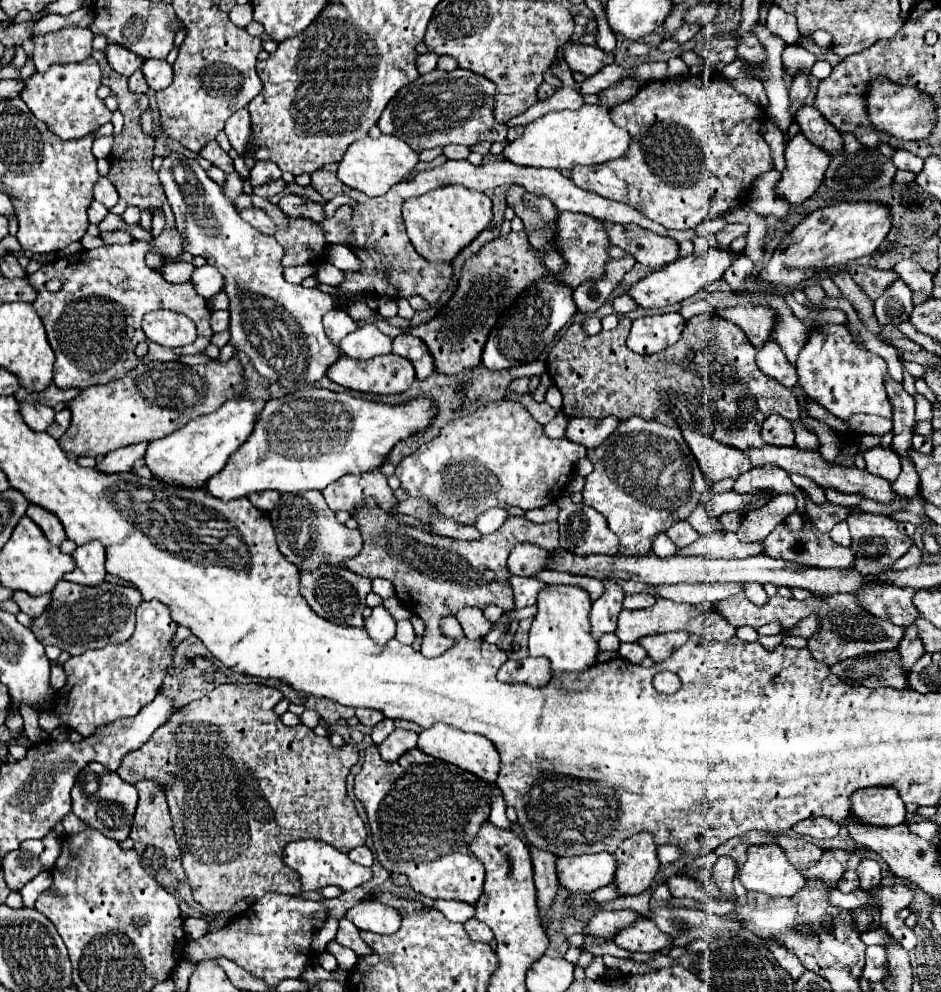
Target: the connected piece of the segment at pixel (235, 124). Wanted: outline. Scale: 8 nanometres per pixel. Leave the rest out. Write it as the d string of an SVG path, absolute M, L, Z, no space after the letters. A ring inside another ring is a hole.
M244 107L244 109L238 109L230 119L228 119L228 125L224 127L228 139L230 139L230 145L240 151L242 149L242 157L246 161L246 167L250 169L252 163L254 163L254 157L248 153L248 139L252 135L252 121L250 121L250 111Z

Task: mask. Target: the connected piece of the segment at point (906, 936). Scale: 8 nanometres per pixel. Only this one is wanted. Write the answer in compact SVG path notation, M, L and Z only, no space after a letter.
M890 885L890 887L878 887L872 889L870 895L876 895L882 903L882 927L890 931L894 939L900 941L900 945L906 951L912 951L916 947L916 935L912 929L904 925L902 919L898 919L898 911L908 907L916 895L916 891L908 885Z

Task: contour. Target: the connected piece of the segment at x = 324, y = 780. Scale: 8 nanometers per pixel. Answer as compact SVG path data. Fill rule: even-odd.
M224 683L218 685L214 691L210 691L208 695L204 695L202 699L196 699L184 707L180 707L166 725L162 725L160 729L156 729L156 733L150 737L150 741L146 741L140 749L134 749L130 753L124 755L120 767L118 767L118 775L128 781L128 783L138 783L142 779L152 779L156 781L164 793L166 793L166 801L170 807L170 815L174 821L174 833L176 833L176 841L180 847L180 857L182 857L182 867L186 871L186 877L190 879L190 887L192 887L192 895L194 899L212 913L220 913L224 909L230 909L230 905L240 899L240 897L262 897L266 893L266 889L274 889L278 893L284 895L300 895L302 893L302 883L298 873L294 873L284 861L282 861L282 849L290 843L290 841L298 841L298 839L322 839L328 845L334 845L338 851L348 853L354 847L362 845L366 841L366 827L362 823L362 819L358 817L354 803L348 799L346 795L346 777L350 773L350 767L356 765L358 761L358 751L354 751L352 745L344 745L340 749L334 749L328 741L328 737L318 737L312 729L308 729L306 725L296 725L296 727L286 727L280 717L274 713L274 707L278 701L282 701L284 695L280 689L276 687L268 687L268 685L258 685L258 683L246 683L246 685L236 685L236 683Z

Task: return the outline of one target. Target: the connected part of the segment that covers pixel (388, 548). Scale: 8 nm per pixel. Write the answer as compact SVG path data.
M366 501L356 513L358 529L364 537L362 551L344 561L344 567L362 577L382 577L396 587L396 595L404 607L418 613L426 623L422 637L422 653L426 657L436 657L448 649L454 641L446 639L438 629L444 615L454 615L458 609L470 605L484 609L488 605L498 605L504 611L514 609L514 597L510 587L510 571L504 563L496 565L492 549L496 547L496 535L482 535L474 541L460 541L452 537L440 537L426 533L422 529L398 523L390 513L380 511L374 501Z

